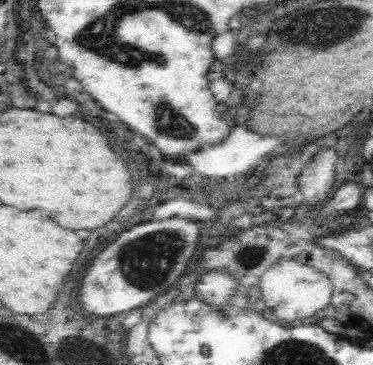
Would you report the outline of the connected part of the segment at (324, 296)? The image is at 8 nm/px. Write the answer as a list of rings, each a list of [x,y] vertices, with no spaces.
[[[280,258],[262,272],[259,288],[268,307],[274,309],[274,315],[286,321],[314,315],[329,304],[333,292],[331,282],[326,275],[321,275],[313,267],[288,258]]]

